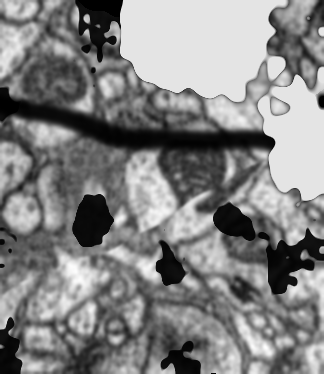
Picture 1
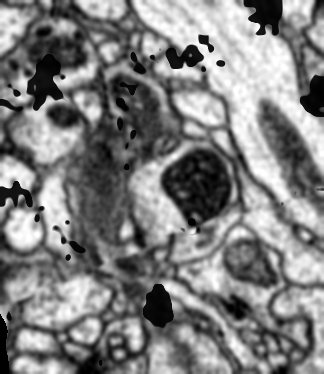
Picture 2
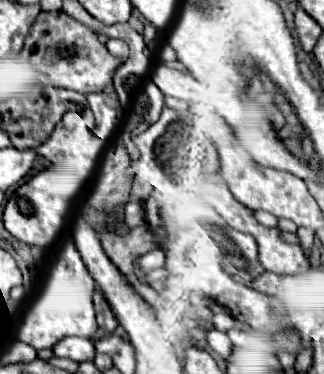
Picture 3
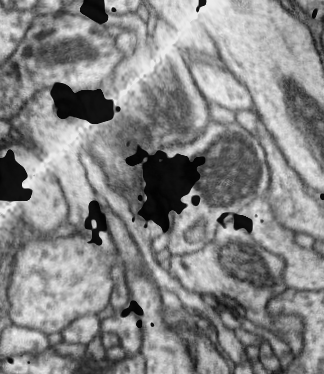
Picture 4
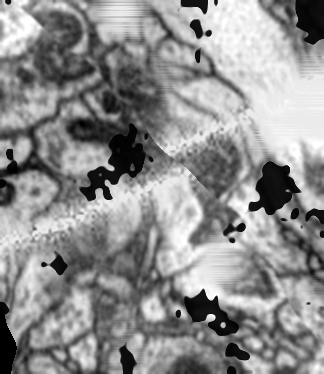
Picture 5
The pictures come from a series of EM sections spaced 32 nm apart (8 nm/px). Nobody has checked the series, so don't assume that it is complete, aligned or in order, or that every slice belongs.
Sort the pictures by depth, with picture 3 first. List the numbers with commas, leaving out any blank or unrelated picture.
3, 4, 2, 1, 5

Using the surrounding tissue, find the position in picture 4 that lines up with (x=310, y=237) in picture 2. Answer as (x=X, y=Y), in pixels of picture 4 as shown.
(x=313, y=244)

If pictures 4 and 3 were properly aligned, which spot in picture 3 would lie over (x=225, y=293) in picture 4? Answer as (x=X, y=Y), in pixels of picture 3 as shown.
(x=221, y=295)

